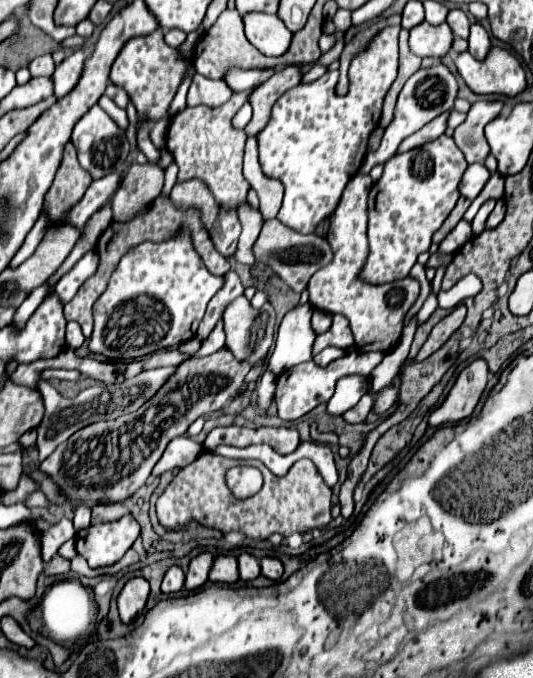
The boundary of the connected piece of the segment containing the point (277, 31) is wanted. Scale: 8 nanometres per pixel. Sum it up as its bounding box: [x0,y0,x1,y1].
[244,12,292,56]

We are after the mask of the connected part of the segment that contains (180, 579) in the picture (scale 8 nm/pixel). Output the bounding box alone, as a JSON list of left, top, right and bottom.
[162,566,184,594]

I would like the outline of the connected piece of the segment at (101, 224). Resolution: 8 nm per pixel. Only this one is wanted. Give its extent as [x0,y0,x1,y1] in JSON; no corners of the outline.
[48,204,112,296]

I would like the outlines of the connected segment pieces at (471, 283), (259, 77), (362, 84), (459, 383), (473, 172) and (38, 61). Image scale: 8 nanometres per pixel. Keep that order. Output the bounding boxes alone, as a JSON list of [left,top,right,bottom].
[[438,274,482,310],[224,66,288,92],[258,26,400,234],[428,360,488,428],[460,164,490,200],[28,54,56,76]]

